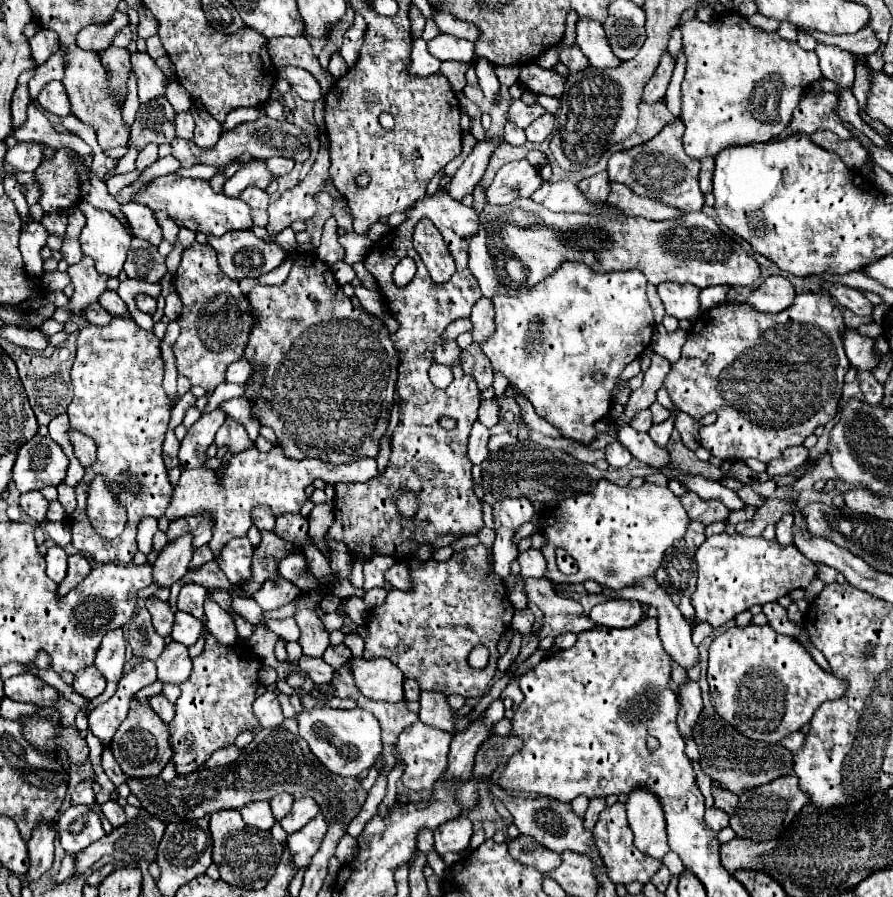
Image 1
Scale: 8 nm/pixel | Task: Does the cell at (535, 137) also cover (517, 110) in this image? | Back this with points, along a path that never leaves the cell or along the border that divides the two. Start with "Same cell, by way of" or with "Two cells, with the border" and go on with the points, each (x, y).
Two cells, with the border (525, 130), (526, 127), (529, 127), (536, 119), (538, 119), (538, 117), (544, 115), (545, 112)

